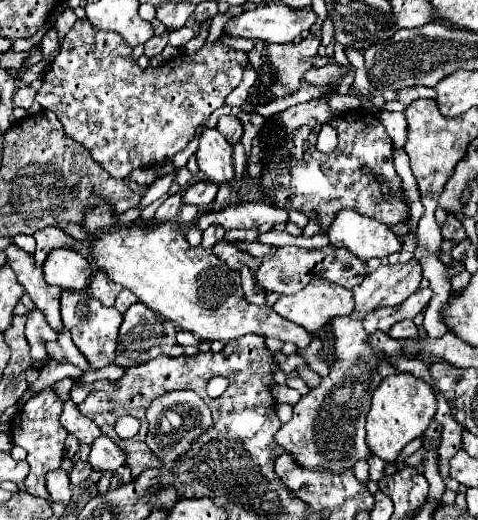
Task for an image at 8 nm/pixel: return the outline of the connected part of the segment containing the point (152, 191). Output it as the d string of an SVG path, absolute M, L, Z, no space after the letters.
M172 172L172 174L168 174L168 176L164 176L164 178L160 178L160 180L156 180L156 182L148 188L148 192L142 196L142 200L140 200L138 208L146 208L146 206L148 206L148 204L152 204L154 200L158 200L164 192L168 192L168 188L170 188L172 180L174 180L174 172Z

